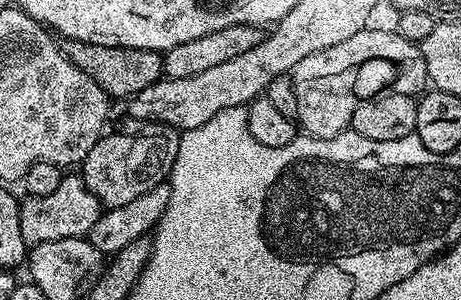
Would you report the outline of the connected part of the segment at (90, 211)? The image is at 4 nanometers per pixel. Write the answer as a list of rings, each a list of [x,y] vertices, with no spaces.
[[[81,175],[63,176],[60,187],[48,195],[29,195],[21,198],[18,210],[20,211],[20,235],[24,235],[24,243],[28,247],[40,243],[52,243],[52,239],[72,239],[86,237],[92,227],[101,219],[104,206],[88,191]]]

